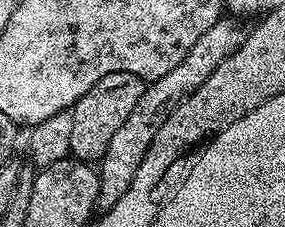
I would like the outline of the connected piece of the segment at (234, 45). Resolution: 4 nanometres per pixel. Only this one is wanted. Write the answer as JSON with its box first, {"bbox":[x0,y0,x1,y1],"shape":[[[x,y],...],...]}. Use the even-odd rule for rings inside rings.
{"bbox":[98,16,247,211],"shape":[[[223,16],[218,22],[211,24],[211,28],[207,28],[207,32],[203,32],[203,36],[195,40],[195,48],[191,48],[191,52],[187,52],[187,56],[179,60],[176,68],[171,68],[167,76],[146,85],[143,96],[139,96],[139,104],[135,104],[131,116],[127,116],[127,120],[123,120],[123,125],[115,131],[115,136],[111,136],[111,144],[107,144],[107,152],[103,152],[101,157],[98,211],[109,210],[111,204],[115,204],[115,200],[119,200],[119,196],[123,196],[127,188],[131,188],[131,180],[135,180],[135,172],[139,172],[139,164],[143,164],[143,156],[147,156],[147,148],[151,148],[151,140],[155,140],[155,132],[159,132],[163,120],[171,116],[171,112],[184,100],[185,95],[198,90],[207,76],[211,76],[211,72],[219,68],[221,61],[243,44],[247,30],[237,22],[240,21],[236,17]]]}

